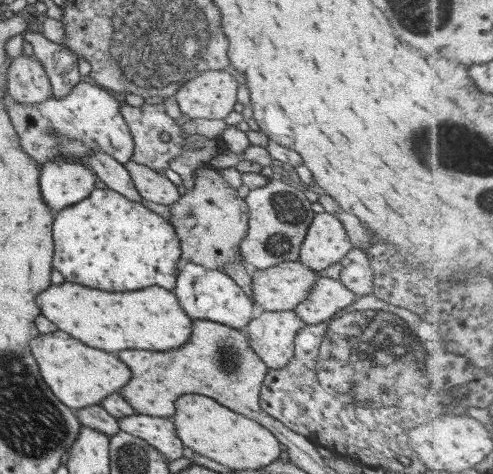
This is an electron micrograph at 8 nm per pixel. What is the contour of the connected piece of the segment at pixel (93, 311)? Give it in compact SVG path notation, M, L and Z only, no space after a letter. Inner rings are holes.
M73 282L49 286L37 298L41 314L65 334L105 352L117 350L169 350L181 346L191 332L191 319L181 310L172 291L149 286L133 292L101 292Z

